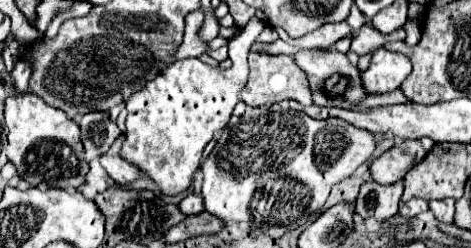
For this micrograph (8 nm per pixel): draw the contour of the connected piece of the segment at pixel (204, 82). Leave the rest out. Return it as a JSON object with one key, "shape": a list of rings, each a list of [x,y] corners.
{"shape":[[[253,16],[243,32],[228,42],[228,57],[233,60],[233,66],[229,70],[223,68],[211,68],[203,64],[199,58],[185,58],[169,64],[153,82],[147,82],[137,94],[131,94],[127,100],[127,130],[125,130],[125,142],[119,150],[121,158],[141,170],[143,176],[153,180],[163,196],[175,196],[183,190],[187,190],[193,182],[195,172],[201,166],[203,148],[209,144],[209,140],[227,126],[231,112],[235,104],[241,100],[239,94],[247,82],[247,54],[257,36],[263,32],[265,24]]]}

